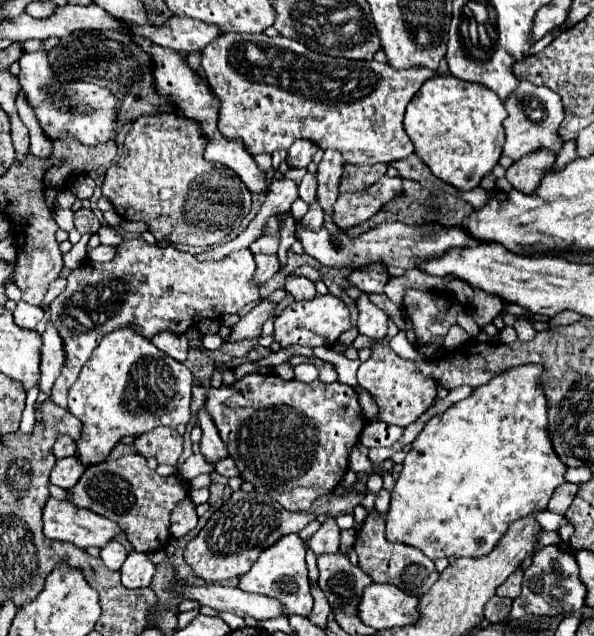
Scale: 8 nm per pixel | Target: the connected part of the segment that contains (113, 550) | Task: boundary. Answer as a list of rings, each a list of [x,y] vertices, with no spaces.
[[[114,540],[108,542],[100,554],[102,554],[102,562],[110,570],[120,570],[120,566],[124,564],[124,546],[120,542],[114,542]]]

